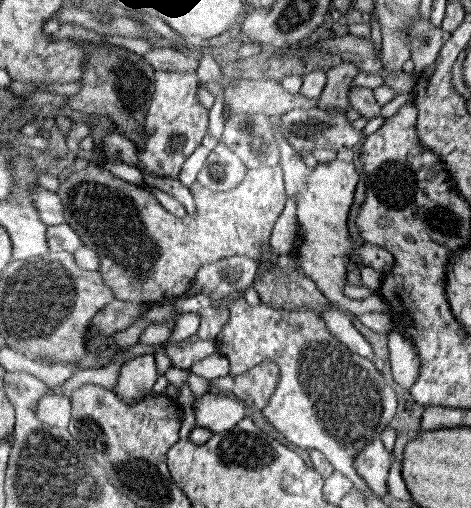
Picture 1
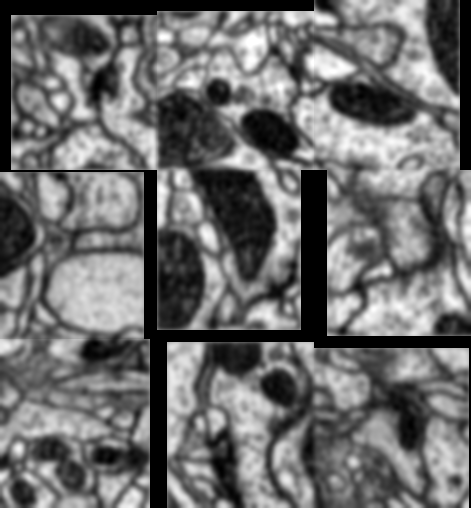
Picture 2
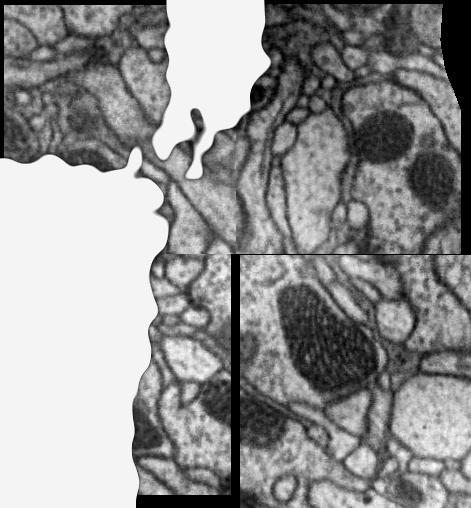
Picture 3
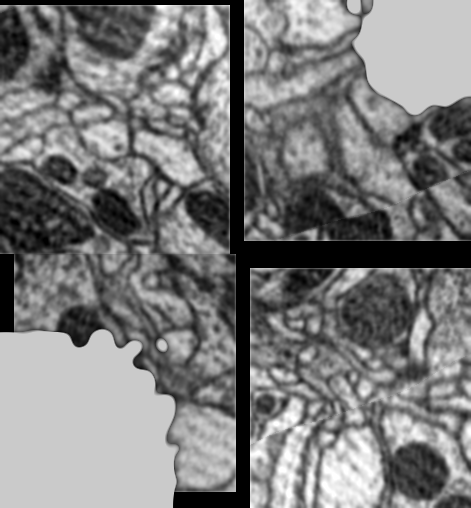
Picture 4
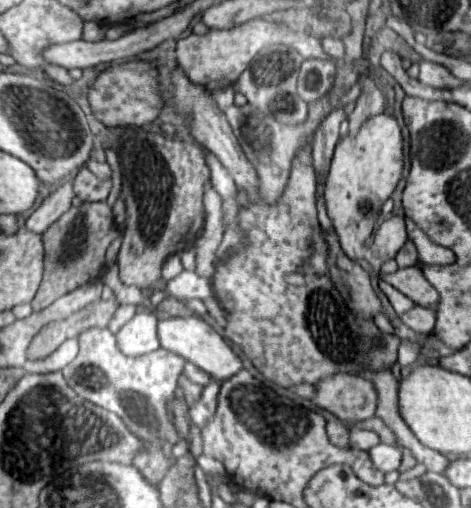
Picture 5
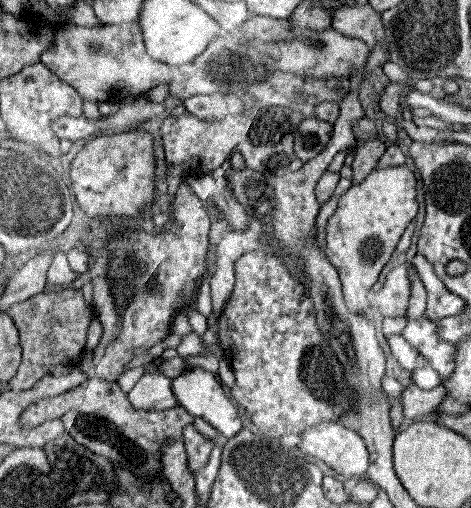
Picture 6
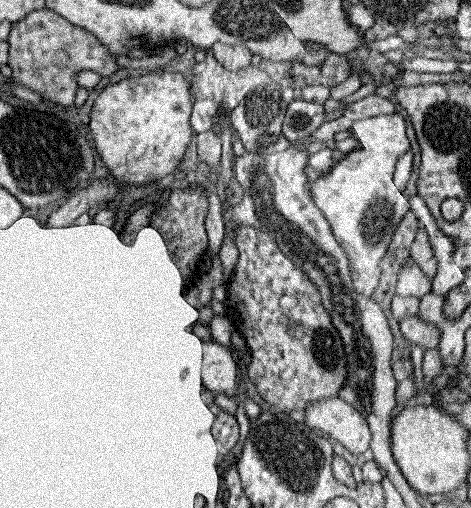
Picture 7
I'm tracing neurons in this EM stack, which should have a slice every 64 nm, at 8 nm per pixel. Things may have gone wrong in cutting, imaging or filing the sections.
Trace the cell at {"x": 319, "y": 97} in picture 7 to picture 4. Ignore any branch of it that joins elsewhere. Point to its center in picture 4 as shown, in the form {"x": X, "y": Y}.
{"x": 282, "y": 375}

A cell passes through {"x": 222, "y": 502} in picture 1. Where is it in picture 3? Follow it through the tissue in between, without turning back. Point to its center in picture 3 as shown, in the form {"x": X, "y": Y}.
{"x": 246, "y": 447}

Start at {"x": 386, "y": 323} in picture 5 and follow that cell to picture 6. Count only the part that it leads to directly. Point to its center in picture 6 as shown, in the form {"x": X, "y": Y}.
{"x": 392, "y": 388}

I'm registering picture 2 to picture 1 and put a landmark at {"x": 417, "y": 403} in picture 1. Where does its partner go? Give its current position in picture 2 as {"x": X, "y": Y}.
{"x": 66, "y": 231}

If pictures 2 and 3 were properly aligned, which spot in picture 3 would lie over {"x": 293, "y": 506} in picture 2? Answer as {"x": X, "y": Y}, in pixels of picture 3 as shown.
{"x": 459, "y": 300}

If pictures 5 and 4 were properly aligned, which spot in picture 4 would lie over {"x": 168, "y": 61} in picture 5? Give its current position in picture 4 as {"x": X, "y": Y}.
{"x": 346, "y": 105}

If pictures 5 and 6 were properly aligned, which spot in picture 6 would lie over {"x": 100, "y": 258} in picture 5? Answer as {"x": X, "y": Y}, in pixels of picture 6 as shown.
{"x": 82, "y": 345}

